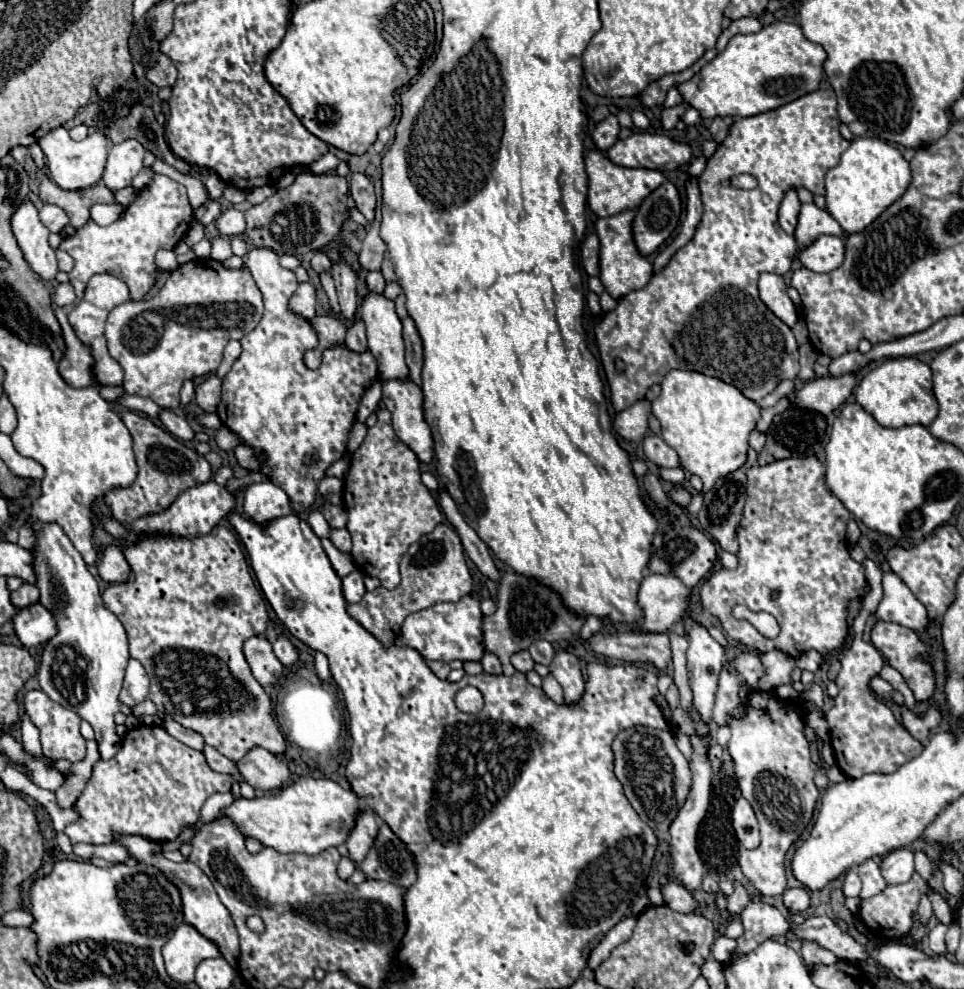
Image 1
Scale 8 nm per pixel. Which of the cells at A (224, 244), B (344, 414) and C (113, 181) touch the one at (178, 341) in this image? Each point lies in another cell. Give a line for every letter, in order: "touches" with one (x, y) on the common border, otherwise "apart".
A: touches (215, 259)
B: touches (261, 298)
C: apart

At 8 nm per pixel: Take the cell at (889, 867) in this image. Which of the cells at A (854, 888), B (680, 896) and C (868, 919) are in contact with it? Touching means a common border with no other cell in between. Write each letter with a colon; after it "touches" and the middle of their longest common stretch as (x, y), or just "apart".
A: apart
B: apart
C: touches (902, 883)

